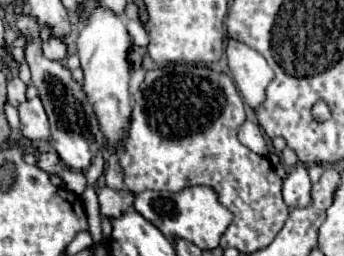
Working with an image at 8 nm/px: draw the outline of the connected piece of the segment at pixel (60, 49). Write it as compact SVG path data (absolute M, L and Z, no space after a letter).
M50 38L42 44L42 54L50 60L64 60L68 54L68 48L64 42L60 42L58 38Z

